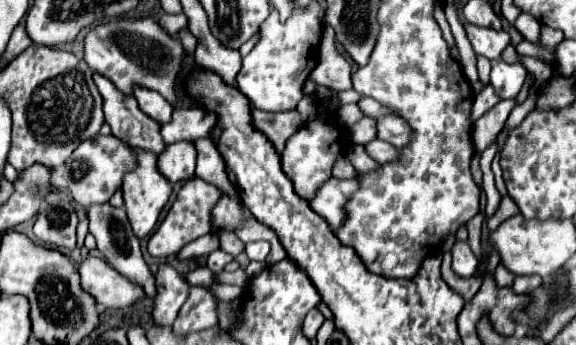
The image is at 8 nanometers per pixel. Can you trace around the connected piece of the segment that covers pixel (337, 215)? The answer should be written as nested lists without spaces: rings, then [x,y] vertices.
[[[330,177],[324,181],[324,185],[316,191],[314,199],[310,201],[310,207],[326,219],[326,223],[336,231],[344,219],[344,203],[348,201],[350,193],[358,189],[356,179],[336,179]]]

